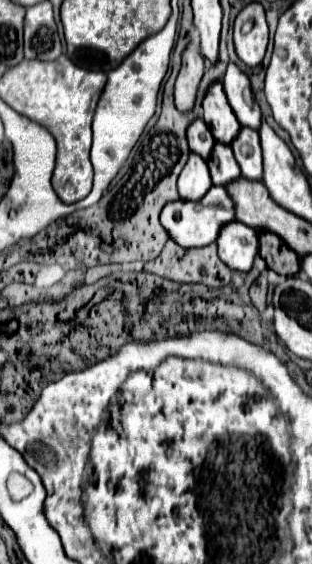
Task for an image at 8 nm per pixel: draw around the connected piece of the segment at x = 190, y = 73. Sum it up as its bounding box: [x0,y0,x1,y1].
[174,41,204,113]

